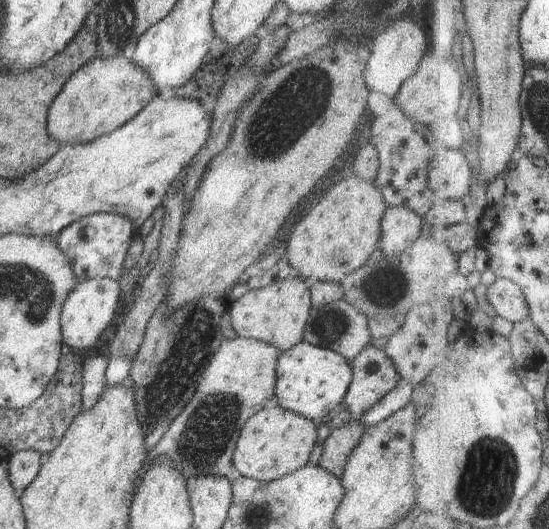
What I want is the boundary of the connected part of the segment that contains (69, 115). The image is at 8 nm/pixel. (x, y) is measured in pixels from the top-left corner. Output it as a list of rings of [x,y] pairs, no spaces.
[[[99,55],[82,66],[63,87],[48,109],[47,134],[59,147],[89,144],[120,129],[159,94],[148,74],[136,67],[129,57],[101,58]]]

